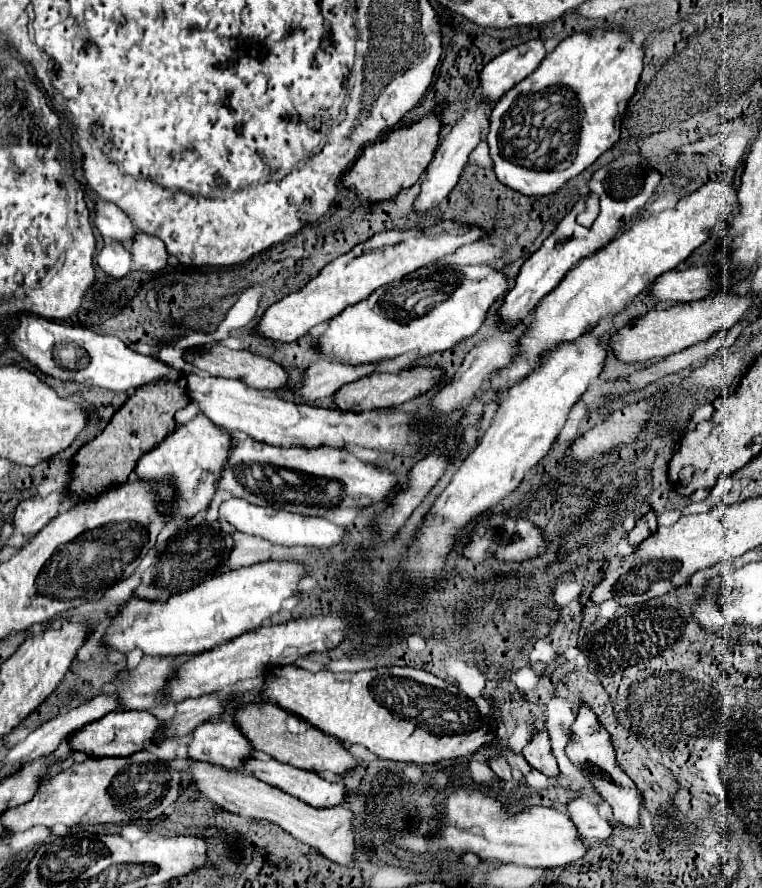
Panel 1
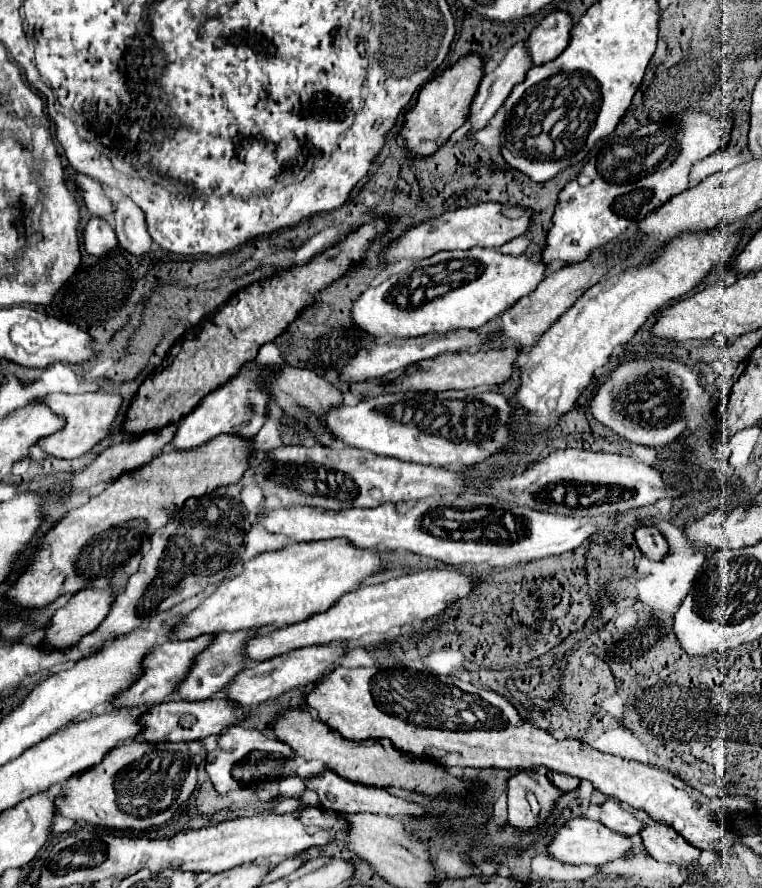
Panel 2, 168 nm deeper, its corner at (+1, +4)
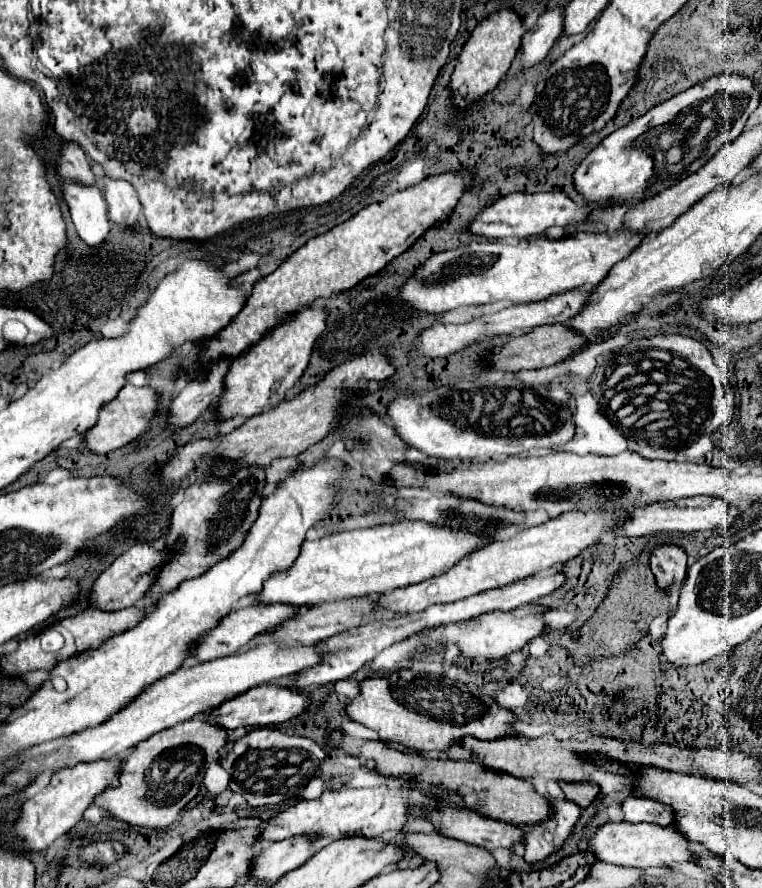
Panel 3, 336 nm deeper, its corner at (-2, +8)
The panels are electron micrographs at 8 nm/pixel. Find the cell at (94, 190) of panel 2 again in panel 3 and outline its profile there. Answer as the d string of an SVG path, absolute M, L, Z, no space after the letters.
M68 142L62 150L62 156L56 160L58 166L58 174L64 180L72 180L84 186L94 186L96 184L96 176L88 164L86 154L82 152L82 148L78 148L76 144Z

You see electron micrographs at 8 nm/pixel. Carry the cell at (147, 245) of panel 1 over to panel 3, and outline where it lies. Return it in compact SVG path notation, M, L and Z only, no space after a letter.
M104 178L104 180L106 180L104 198L108 202L110 222L128 226L128 228L136 226L142 204L140 204L132 184L128 184L126 180L110 180L110 178Z

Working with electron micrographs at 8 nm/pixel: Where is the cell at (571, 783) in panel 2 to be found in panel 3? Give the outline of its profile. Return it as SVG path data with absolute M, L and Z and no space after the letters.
M560 780L558 784L560 784L564 796L582 808L588 806L598 794L598 786L590 780L588 782L564 782L564 780Z

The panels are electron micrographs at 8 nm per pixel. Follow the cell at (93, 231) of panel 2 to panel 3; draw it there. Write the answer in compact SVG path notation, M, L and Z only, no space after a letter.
M72 182L64 184L64 198L68 202L72 222L78 230L78 236L90 244L98 246L100 240L104 240L110 232L110 220L108 220L108 204L102 196L102 192L96 186L82 186Z

